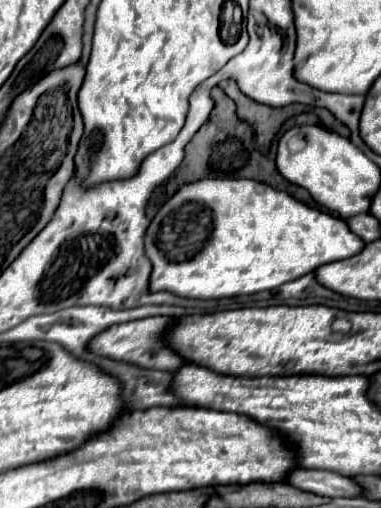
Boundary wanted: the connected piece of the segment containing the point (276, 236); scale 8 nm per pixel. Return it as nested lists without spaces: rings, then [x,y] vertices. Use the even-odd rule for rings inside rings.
[[[200,179],[194,183],[186,183],[182,185],[154,215],[154,219],[150,221],[146,235],[144,235],[144,251],[146,257],[152,263],[152,273],[150,273],[150,293],[156,291],[168,291],[174,293],[178,297],[186,297],[186,299],[224,299],[224,297],[240,297],[240,295],[252,295],[252,293],[260,293],[260,291],[268,291],[268,289],[276,289],[288,281],[294,281],[306,273],[312,273],[316,267],[330,263],[330,261],[340,261],[346,259],[350,255],[356,255],[358,251],[362,251],[364,241],[358,239],[348,225],[342,219],[336,219],[328,213],[322,213],[318,209],[310,209],[308,205],[296,201],[294,197],[290,197],[288,193],[276,191],[266,183],[258,183],[252,179]]]

